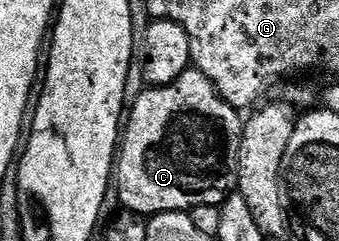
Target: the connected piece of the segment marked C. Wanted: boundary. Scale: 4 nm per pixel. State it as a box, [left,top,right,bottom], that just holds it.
[116,70,244,218]

